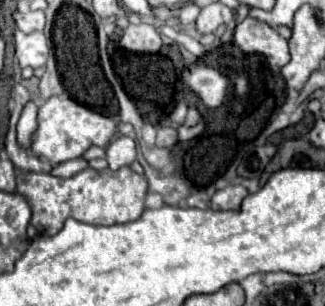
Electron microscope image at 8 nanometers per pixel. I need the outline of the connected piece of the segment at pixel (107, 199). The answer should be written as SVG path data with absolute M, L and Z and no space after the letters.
M128 166L120 170L92 170L86 168L72 178L56 178L50 174L36 174L36 172L20 172L16 176L18 192L24 194L32 206L30 224L36 228L40 236L54 236L62 230L66 218L76 218L88 224L118 224L118 222L132 222L138 218L146 206L148 196L148 180Z

